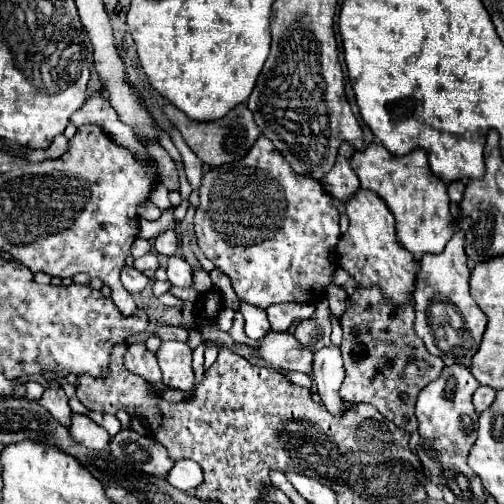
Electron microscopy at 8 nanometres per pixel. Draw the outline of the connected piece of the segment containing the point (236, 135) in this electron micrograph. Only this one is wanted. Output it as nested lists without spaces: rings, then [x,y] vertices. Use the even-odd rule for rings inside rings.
[[[165,105],[165,115],[167,119],[181,131],[183,139],[187,141],[187,145],[193,149],[193,153],[207,165],[211,167],[219,167],[219,165],[225,165],[225,163],[233,163],[233,161],[239,161],[243,159],[249,149],[253,147],[253,143],[261,137],[261,131],[257,129],[255,121],[253,121],[253,115],[249,113],[249,109],[245,105],[237,105],[233,111],[229,111],[223,119],[219,121],[209,121],[209,123],[197,123],[197,121],[191,121],[185,113],[181,113],[177,107],[173,105]]]

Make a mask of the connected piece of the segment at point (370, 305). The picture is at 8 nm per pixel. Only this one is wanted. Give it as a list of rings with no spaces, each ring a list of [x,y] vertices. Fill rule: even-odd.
[[[365,287],[355,289],[347,299],[347,311],[341,317],[341,355],[345,365],[341,397],[349,403],[369,403],[377,407],[385,419],[409,433],[417,429],[413,409],[419,391],[435,381],[443,369],[443,361],[429,355],[423,341],[415,335],[413,321],[413,303],[405,309],[393,309],[393,305],[381,297],[379,289]]]

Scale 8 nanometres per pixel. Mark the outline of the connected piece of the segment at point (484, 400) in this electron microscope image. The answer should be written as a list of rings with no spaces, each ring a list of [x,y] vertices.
[[[479,387],[479,389],[475,391],[475,395],[473,395],[473,405],[475,405],[477,413],[481,413],[481,411],[489,409],[489,407],[491,407],[491,403],[495,401],[495,395],[497,395],[497,391],[495,391],[495,389]]]

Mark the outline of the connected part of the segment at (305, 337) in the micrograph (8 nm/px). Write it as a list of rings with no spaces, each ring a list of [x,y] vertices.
[[[323,299],[315,305],[313,317],[307,321],[301,321],[297,325],[295,337],[303,345],[309,345],[309,349],[319,351],[319,349],[331,345],[329,335],[331,335],[331,311],[329,311],[329,301]]]

